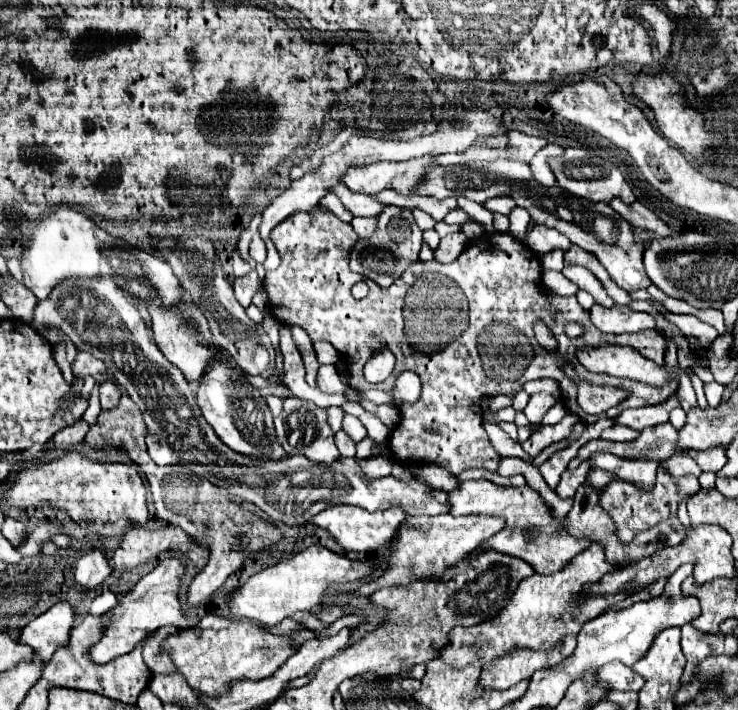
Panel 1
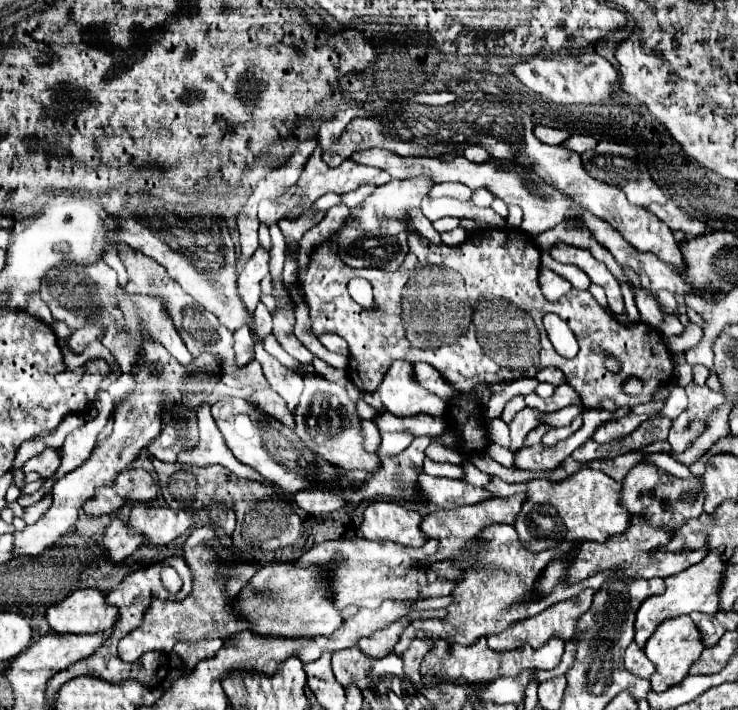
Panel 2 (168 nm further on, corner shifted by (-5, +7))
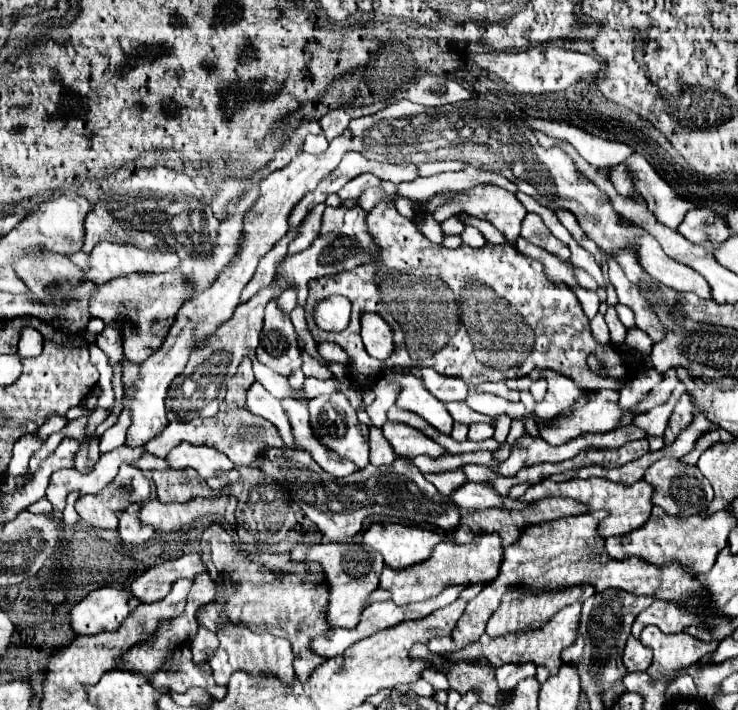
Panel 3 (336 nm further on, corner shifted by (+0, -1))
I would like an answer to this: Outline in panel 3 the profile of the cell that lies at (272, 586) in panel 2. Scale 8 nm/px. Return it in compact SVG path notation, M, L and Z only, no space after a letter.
M361 542L315 544L311 550L311 560L325 568L325 582L329 582L329 624L333 628L355 628L363 610L369 606L369 596L379 588L379 574L385 566L381 554Z

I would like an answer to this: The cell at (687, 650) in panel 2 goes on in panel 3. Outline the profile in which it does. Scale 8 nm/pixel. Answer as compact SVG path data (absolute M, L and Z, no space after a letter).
M647 626L641 632L639 640L653 650L653 660L647 670L653 680L669 678L673 672L687 668L693 662L699 662L703 656L713 652L719 644L717 640L703 642L687 632L665 634L655 626Z

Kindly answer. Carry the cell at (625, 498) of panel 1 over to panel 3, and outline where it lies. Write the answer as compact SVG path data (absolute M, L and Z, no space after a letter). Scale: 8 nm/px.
M685 392L685 394L679 398L679 402L675 404L673 412L671 412L669 424L667 424L665 434L663 434L665 444L671 444L671 442L679 436L679 432L681 432L687 424L691 424L695 412L697 412L697 410L693 410L693 398L691 398L689 392Z

